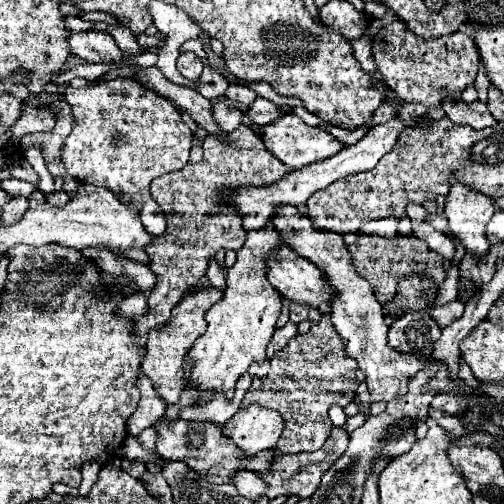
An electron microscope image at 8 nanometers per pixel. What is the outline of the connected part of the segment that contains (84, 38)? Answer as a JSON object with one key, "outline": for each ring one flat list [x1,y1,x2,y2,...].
{"outline":[[72,32,68,38,72,44,72,54,84,58,92,64,110,64,128,58,120,52,114,38,108,32]]}

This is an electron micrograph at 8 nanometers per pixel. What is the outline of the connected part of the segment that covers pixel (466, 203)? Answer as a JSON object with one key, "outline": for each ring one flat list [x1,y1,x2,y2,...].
{"outline":[[456,176,450,178,450,192,446,196,444,214,448,218,452,234,464,242,466,250,484,256,490,248,484,228,494,214,494,202,482,192,462,184]]}

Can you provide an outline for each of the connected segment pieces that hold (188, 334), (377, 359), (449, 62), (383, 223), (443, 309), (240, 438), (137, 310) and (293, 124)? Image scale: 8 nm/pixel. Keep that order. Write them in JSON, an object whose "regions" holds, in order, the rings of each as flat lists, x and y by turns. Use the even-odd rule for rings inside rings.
{"regions":[[[216,288,192,290,172,308,172,316,166,324,156,326,148,332,142,372,152,380,154,390,160,394,160,398,166,404,176,404,180,400,180,392,182,392,180,376,184,376,184,364,180,364,180,360,184,360,184,352,188,352,188,348,192,348,196,338,202,336,202,332,206,328,206,320,204,320,206,310,212,308,216,302,220,302,222,296,224,296,224,292,216,290]],[[290,204,276,206,272,224,298,256,304,256,306,260,310,260,324,272,326,282,334,292,332,304,330,304,332,324,336,328,336,332,342,336,348,356,352,356,358,362,360,370,364,372,370,400,372,402,382,402,382,400,388,402,407,394,408,378,412,374,416,374,418,370,426,368,430,364,430,358,404,356,388,346,388,340,386,340,388,324,382,314,382,306,376,300,370,284,358,276,358,272,352,264,352,256,346,250,346,244,342,242,342,236,336,232,324,232,324,230,316,228,308,220,308,215,302,212,302,208,290,206]],[[402,20,388,22,374,38,374,58,386,84,398,92,404,102,438,106,444,96,460,96,464,88,474,82,480,54,470,36,454,32,440,38,420,38,406,28]],[[394,217,374,220,363,225,359,233,368,235,378,235,384,238,396,238,398,232,396,230,397,219]],[[454,300,450,304,442,304,442,306,436,306,431,313,432,320,440,326,440,328,446,328,448,324,452,324,454,320,458,320,464,312,464,304,460,300]],[[260,404,240,408,222,428,222,434,230,438,240,450,254,456,256,452,276,448,276,440,284,428,280,416]],[[136,292,133,295,128,296,122,301,117,309,116,313,119,316,130,318,133,316,139,316,146,314,147,312,147,297,141,292]],[[286,114,280,120,276,120,270,126,264,126,264,146,268,152,272,152,280,162,284,162,290,168,304,168,316,160,324,160,328,156,334,156,336,152,340,152,342,142,336,140,332,134,316,128,316,126,308,126,304,124,298,116,294,114]]]}

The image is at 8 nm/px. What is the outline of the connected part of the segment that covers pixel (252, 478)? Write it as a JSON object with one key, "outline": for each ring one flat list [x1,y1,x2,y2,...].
{"outline":[[238,470,230,478,230,484,234,484,238,488,240,496,246,496,250,500,256,500,256,498,264,496,264,480,260,480,260,476,256,472]]}

